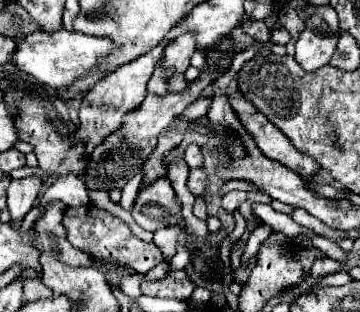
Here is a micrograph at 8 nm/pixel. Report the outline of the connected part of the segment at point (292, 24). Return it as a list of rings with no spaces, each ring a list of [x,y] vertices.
[[[285,7],[279,13],[279,22],[282,27],[287,29],[291,34],[290,41],[286,44],[286,54],[288,56],[295,55],[295,44],[300,33],[303,31],[305,21],[297,16],[297,11],[291,7]]]

